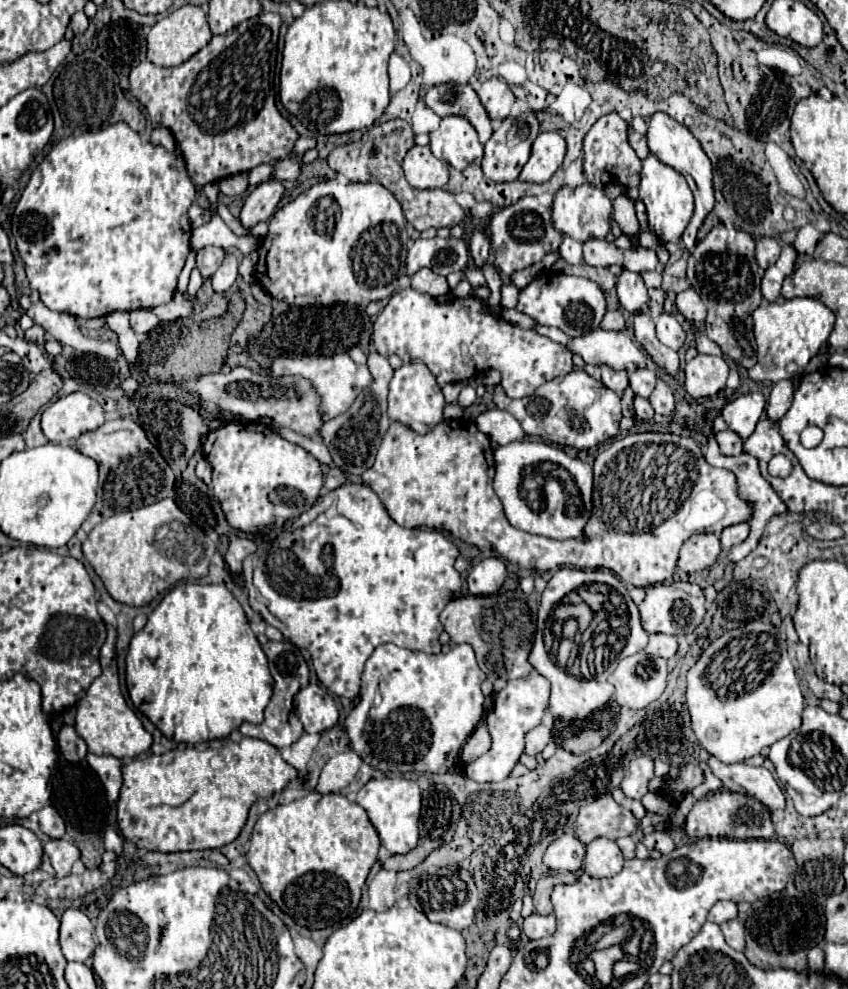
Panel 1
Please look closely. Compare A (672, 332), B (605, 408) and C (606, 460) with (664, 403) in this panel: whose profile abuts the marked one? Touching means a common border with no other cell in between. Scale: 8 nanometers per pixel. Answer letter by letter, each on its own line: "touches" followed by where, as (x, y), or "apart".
A: apart
B: apart
C: apart

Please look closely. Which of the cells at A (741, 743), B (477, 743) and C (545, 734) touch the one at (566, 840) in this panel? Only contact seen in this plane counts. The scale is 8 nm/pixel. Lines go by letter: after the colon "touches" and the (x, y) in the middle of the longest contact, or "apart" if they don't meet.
A: apart
B: apart
C: apart

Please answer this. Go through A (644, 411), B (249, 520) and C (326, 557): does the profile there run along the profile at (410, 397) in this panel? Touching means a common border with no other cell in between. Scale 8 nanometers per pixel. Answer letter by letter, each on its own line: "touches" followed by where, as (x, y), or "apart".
A: apart
B: apart
C: apart

